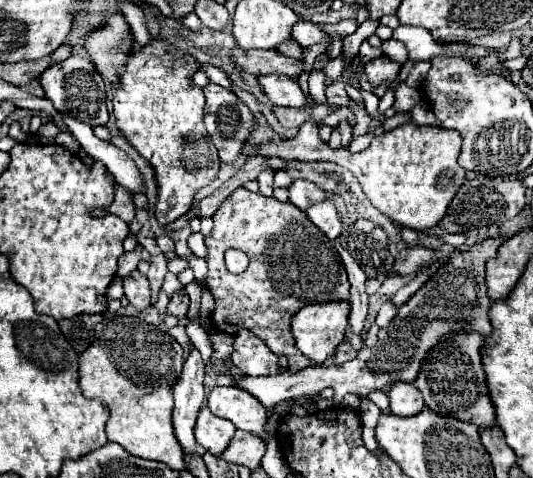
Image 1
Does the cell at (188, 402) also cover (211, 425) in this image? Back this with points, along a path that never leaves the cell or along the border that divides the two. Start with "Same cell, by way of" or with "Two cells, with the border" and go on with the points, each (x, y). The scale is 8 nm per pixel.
Two cells, with the border (205, 404), (203, 404), (203, 407), (198, 411), (197, 420), (195, 420), (194, 437), (195, 442), (198, 442), (199, 446), (202, 446), (207, 452)

